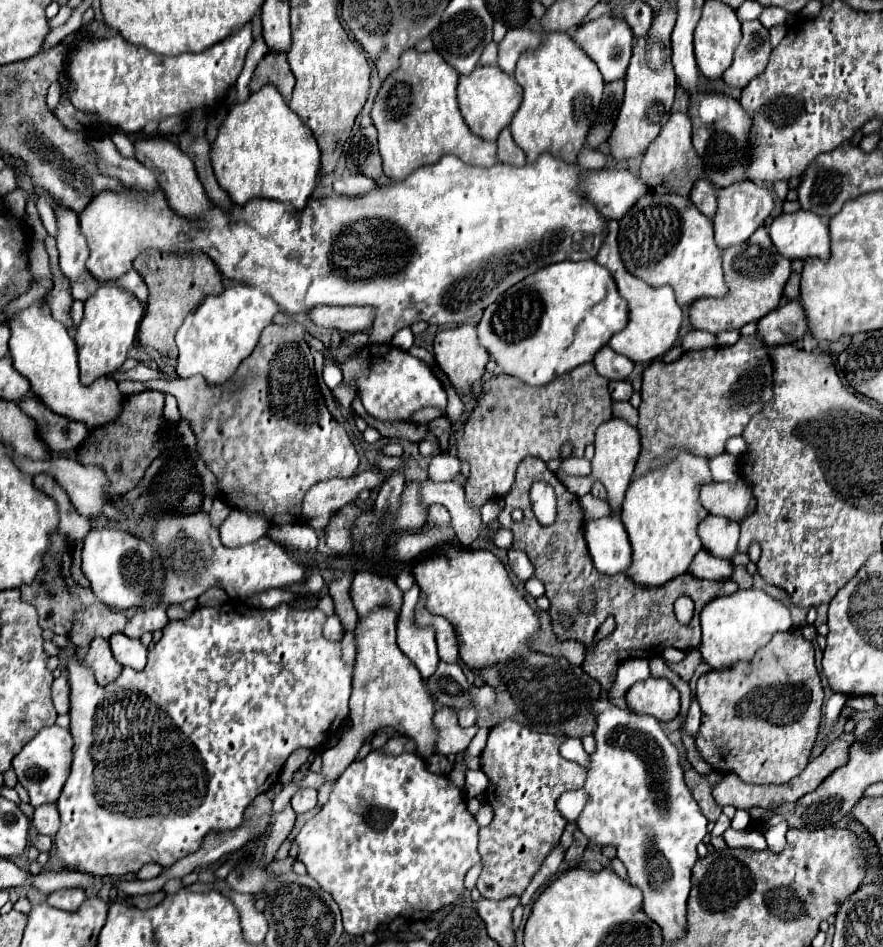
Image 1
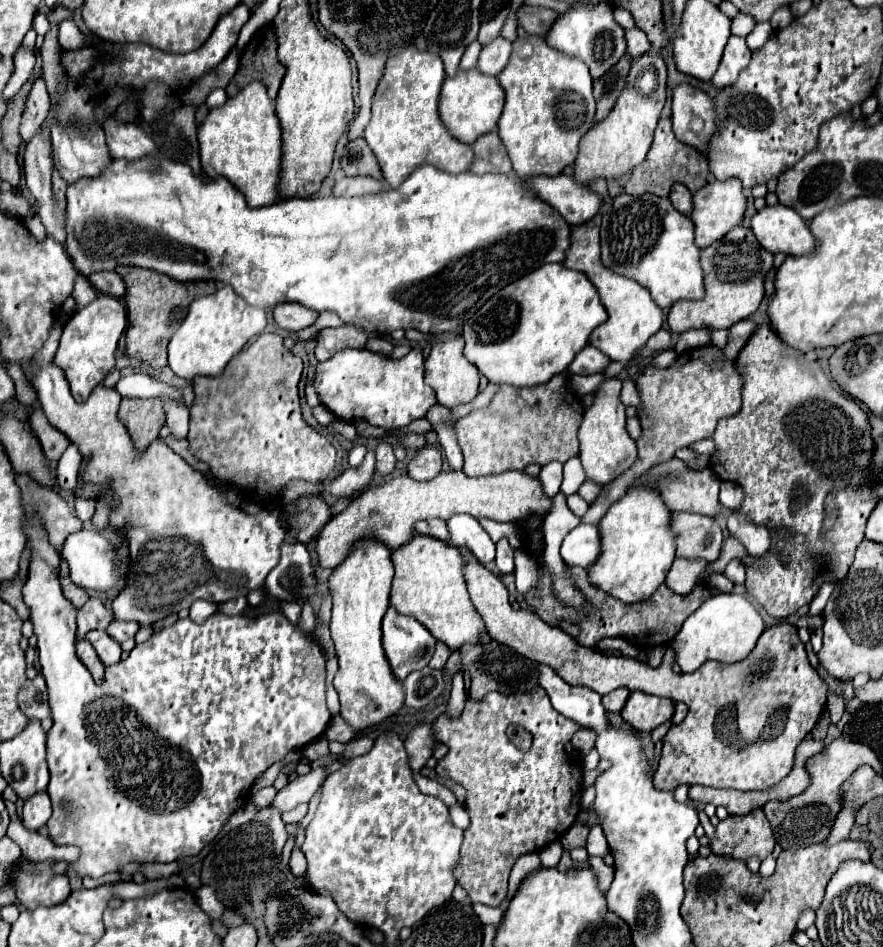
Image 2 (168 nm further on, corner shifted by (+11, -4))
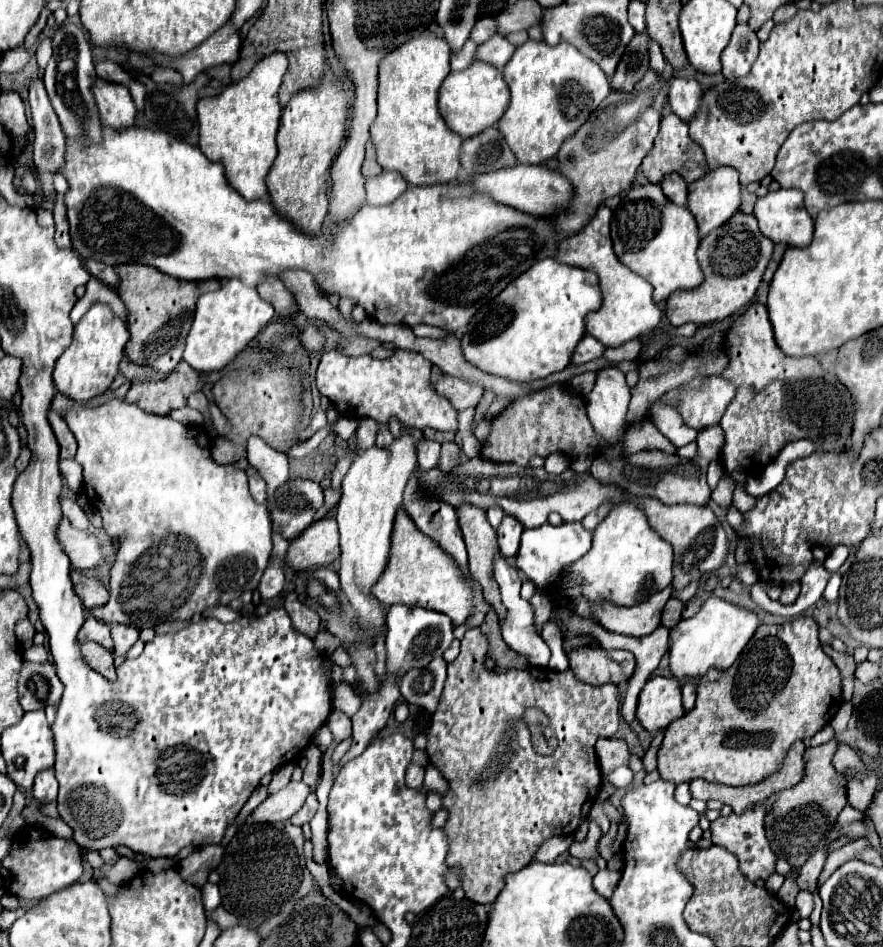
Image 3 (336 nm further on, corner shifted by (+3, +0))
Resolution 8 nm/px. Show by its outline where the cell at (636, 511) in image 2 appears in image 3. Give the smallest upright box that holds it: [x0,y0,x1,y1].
[564,502,674,618]

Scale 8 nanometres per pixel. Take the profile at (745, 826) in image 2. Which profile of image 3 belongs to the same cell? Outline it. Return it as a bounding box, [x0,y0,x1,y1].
[710,802,776,880]

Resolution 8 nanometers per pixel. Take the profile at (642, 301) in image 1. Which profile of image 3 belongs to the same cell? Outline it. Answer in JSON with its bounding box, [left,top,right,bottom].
[558,206,664,348]

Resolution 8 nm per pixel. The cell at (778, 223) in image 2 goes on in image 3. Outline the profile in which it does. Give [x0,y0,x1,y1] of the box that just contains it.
[754,188,814,248]

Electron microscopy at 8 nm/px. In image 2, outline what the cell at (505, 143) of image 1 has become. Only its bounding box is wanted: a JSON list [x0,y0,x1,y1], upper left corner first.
[470,132,512,174]

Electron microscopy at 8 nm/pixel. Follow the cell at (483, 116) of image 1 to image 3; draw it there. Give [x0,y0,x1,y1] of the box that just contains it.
[438,60,510,138]

